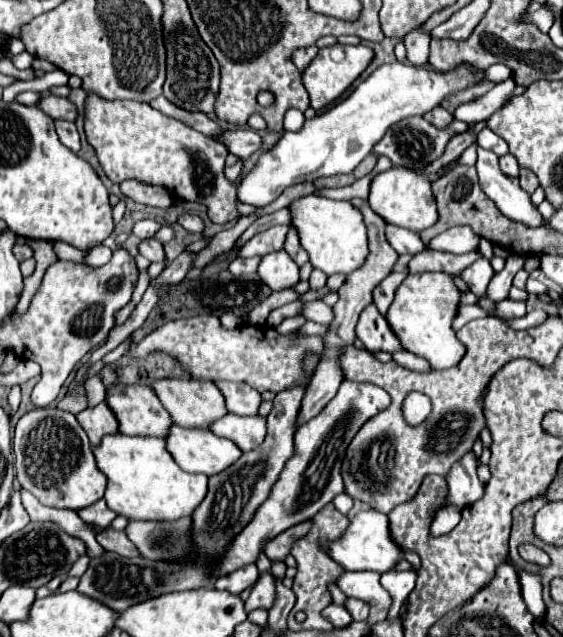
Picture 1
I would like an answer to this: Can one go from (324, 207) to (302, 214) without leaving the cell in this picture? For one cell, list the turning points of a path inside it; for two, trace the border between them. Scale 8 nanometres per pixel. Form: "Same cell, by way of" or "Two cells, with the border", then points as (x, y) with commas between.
Same cell, by way of (303, 215)

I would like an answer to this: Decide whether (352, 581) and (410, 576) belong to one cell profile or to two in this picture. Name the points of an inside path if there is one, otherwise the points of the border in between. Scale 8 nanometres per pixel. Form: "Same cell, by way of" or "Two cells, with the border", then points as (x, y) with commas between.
Two cells, with the border (382, 575), (380, 579), (381, 584), (383, 585), (383, 588), (387, 590), (389, 594), (391, 594), (392, 598), (392, 606), (388, 613), (388, 619)

